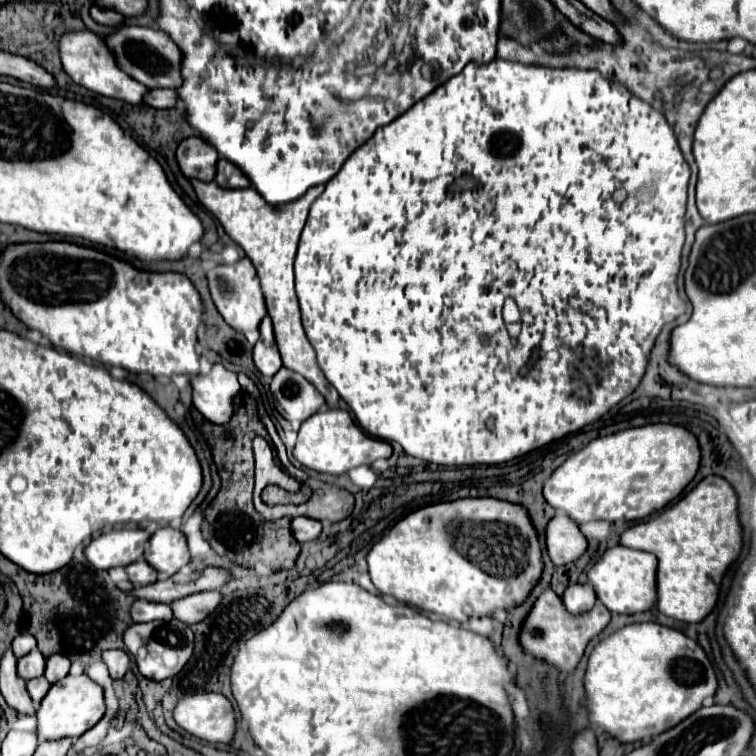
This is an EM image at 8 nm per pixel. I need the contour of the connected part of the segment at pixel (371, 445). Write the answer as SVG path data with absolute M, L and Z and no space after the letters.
M330 408L324 412L316 412L300 426L298 440L296 440L292 454L302 466L306 466L310 470L338 476L338 474L346 474L354 466L362 466L362 464L370 466L378 458L390 458L392 446L386 440L378 440L378 438L372 438L366 432L362 432L354 424L348 410Z

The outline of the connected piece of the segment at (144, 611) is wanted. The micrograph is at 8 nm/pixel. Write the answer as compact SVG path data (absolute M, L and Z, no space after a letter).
M136 600L132 606L132 620L134 622L152 622L152 620L170 622L170 618L172 618L172 610L168 604L162 604L162 602Z

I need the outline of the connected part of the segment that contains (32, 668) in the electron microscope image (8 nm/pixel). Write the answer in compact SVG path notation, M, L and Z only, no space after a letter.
M34 648L30 654L26 654L18 660L18 676L24 678L26 682L32 678L38 678L42 674L44 674L44 656L40 654L38 648Z

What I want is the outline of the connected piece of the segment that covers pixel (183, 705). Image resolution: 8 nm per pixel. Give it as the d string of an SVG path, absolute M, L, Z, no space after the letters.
M214 692L184 696L174 710L174 720L186 732L216 744L232 744L236 734L232 702Z

